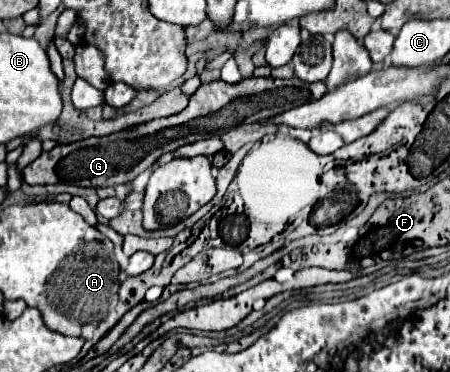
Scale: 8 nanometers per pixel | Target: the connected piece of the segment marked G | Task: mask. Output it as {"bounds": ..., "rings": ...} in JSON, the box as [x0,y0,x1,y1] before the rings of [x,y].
{"bounds":[23,77,327,187],"rings":[[[249,77],[233,85],[225,81],[203,83],[191,95],[189,105],[181,113],[139,123],[135,127],[105,137],[89,137],[67,145],[57,145],[51,151],[43,151],[31,165],[25,167],[23,173],[27,175],[27,183],[33,185],[71,183],[81,187],[115,187],[121,183],[131,183],[139,173],[151,169],[153,163],[163,153],[175,151],[185,143],[195,143],[199,139],[221,135],[237,127],[239,123],[265,121],[273,117],[273,113],[281,113],[285,109],[295,109],[309,101],[317,101],[325,93],[327,89],[323,83],[305,83],[297,77],[293,79]]]}

